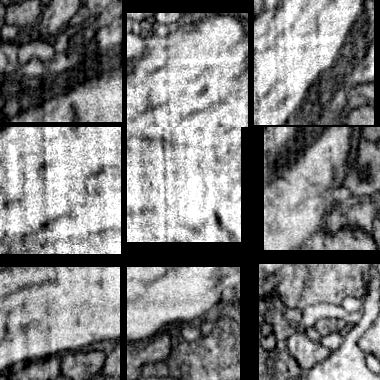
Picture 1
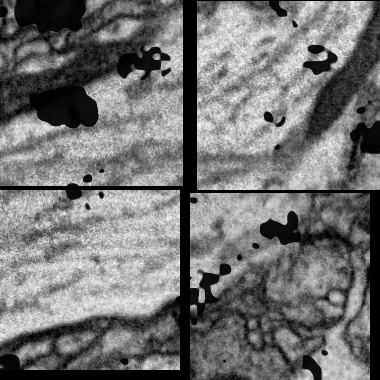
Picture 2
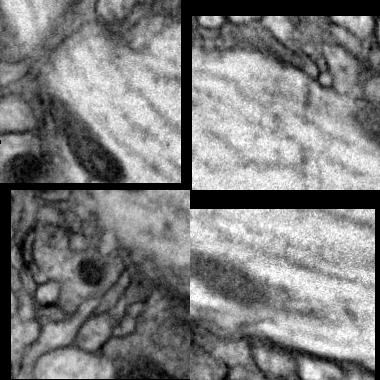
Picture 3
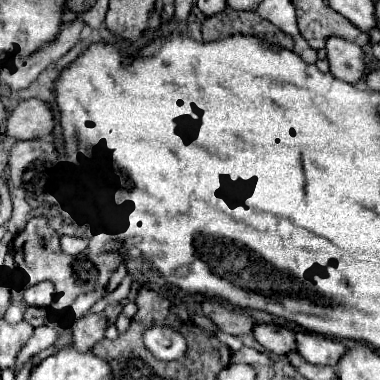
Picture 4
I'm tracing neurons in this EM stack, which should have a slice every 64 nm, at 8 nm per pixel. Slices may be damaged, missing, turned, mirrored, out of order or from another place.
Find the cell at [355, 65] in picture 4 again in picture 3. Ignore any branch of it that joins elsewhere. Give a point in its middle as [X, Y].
[341, 65]

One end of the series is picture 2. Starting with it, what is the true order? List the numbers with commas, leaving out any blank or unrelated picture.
2, 1, 3, 4

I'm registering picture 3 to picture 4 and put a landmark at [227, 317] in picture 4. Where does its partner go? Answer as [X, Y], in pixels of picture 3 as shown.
[222, 335]

